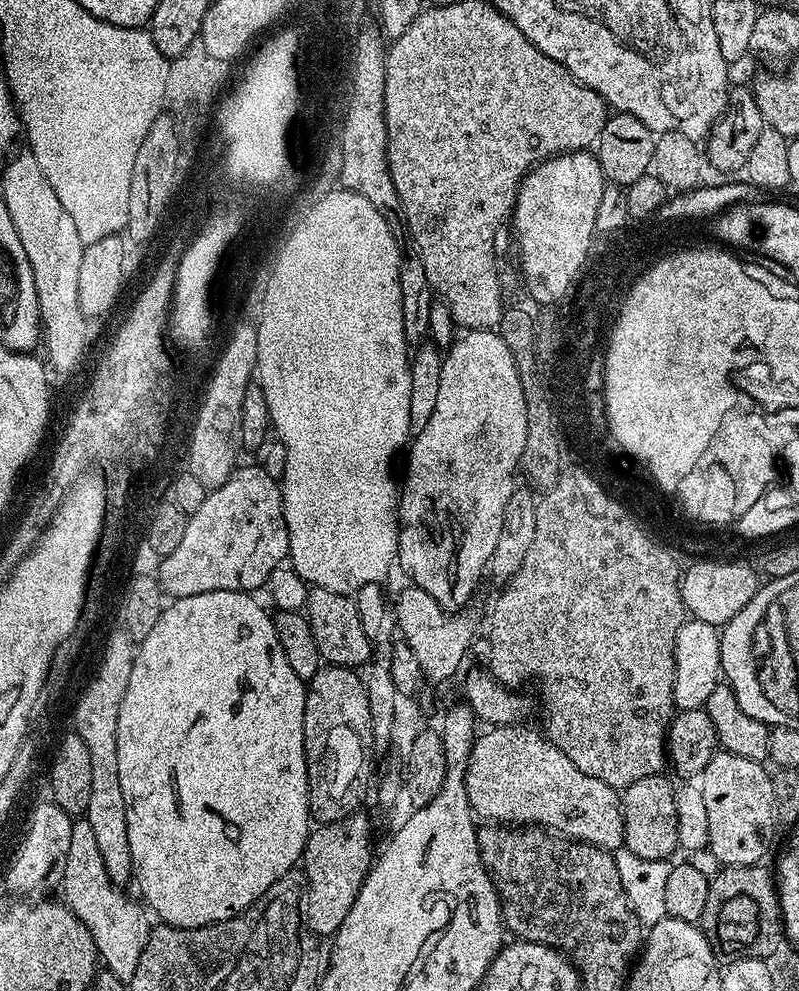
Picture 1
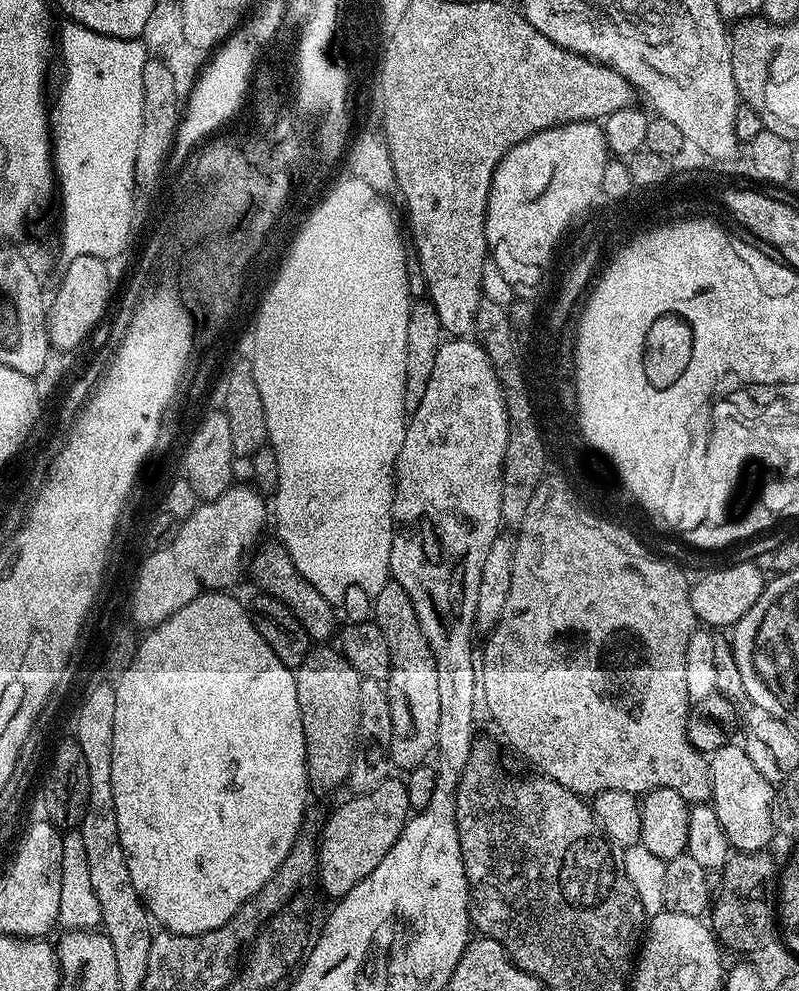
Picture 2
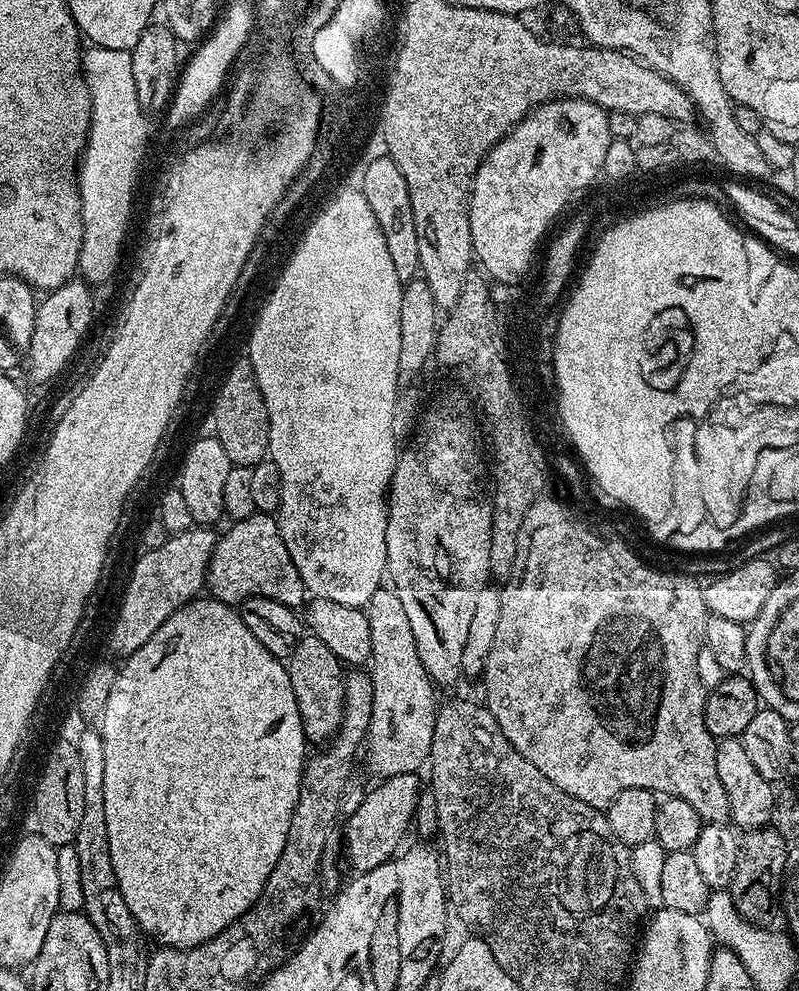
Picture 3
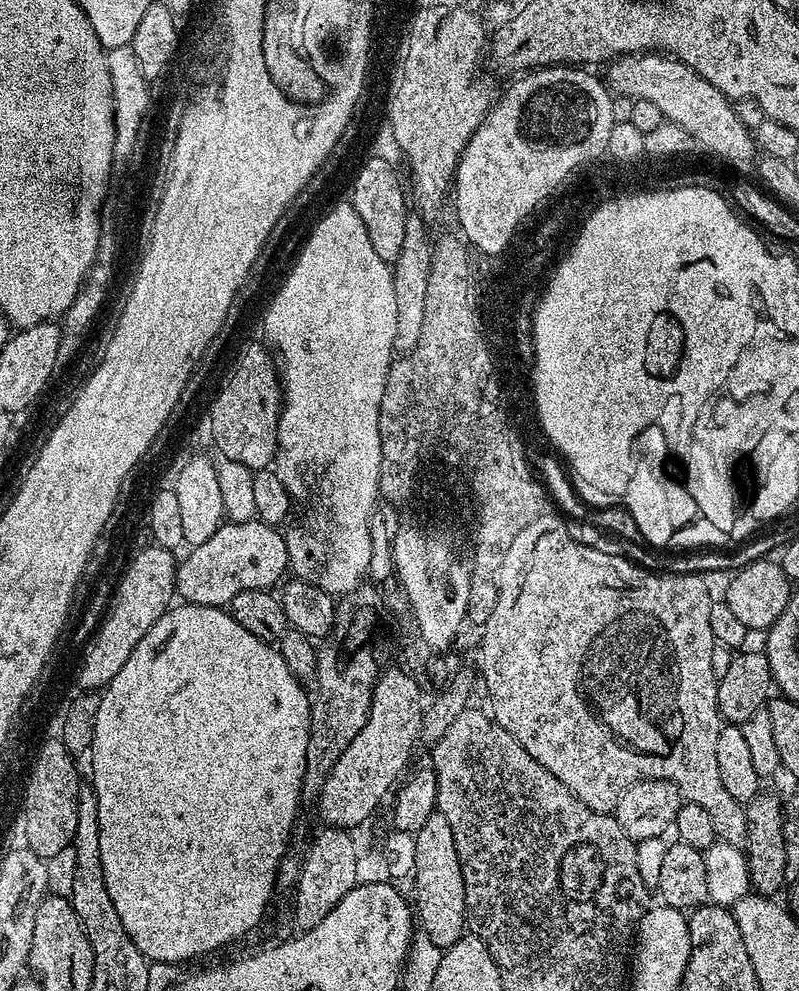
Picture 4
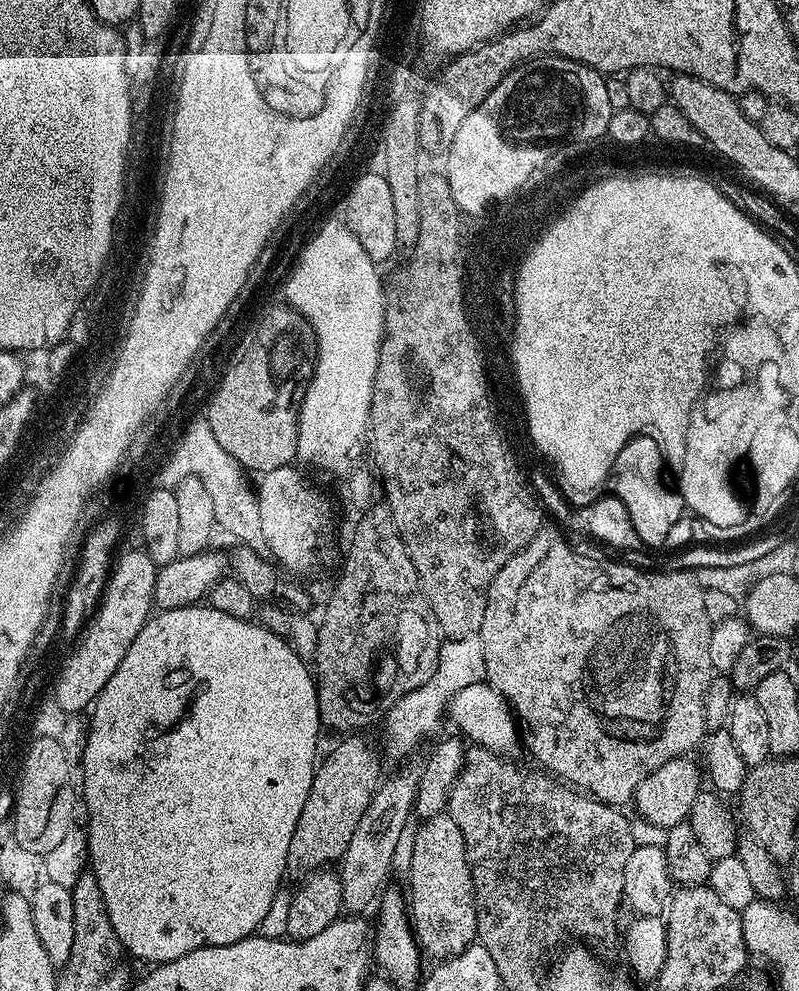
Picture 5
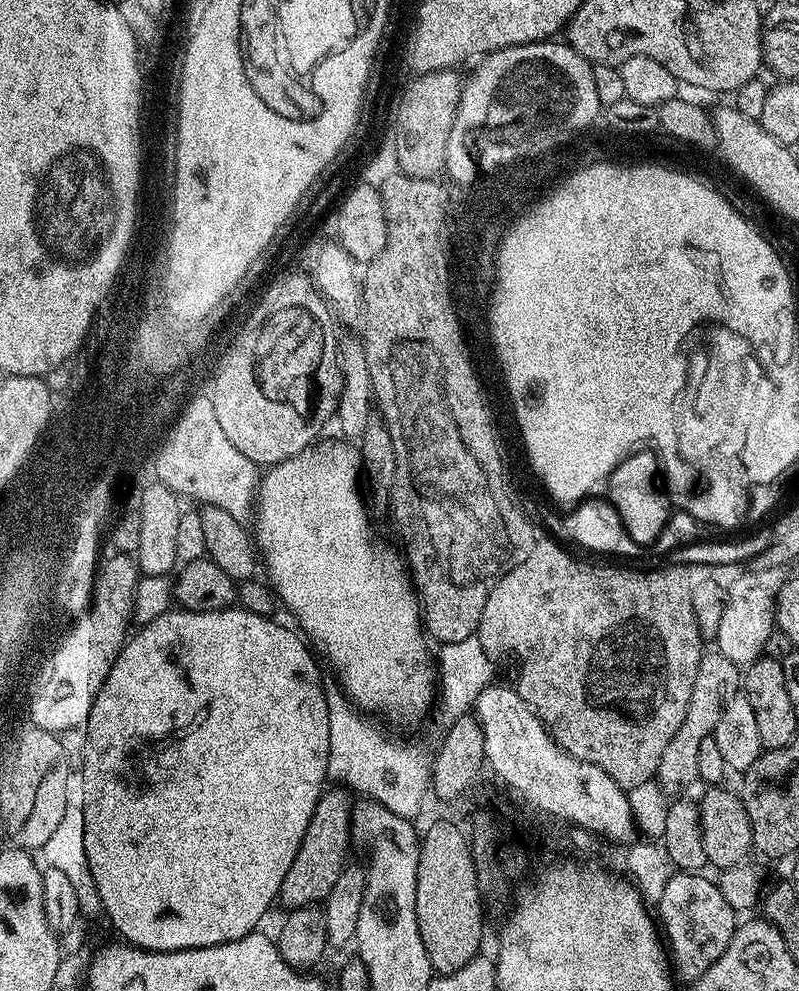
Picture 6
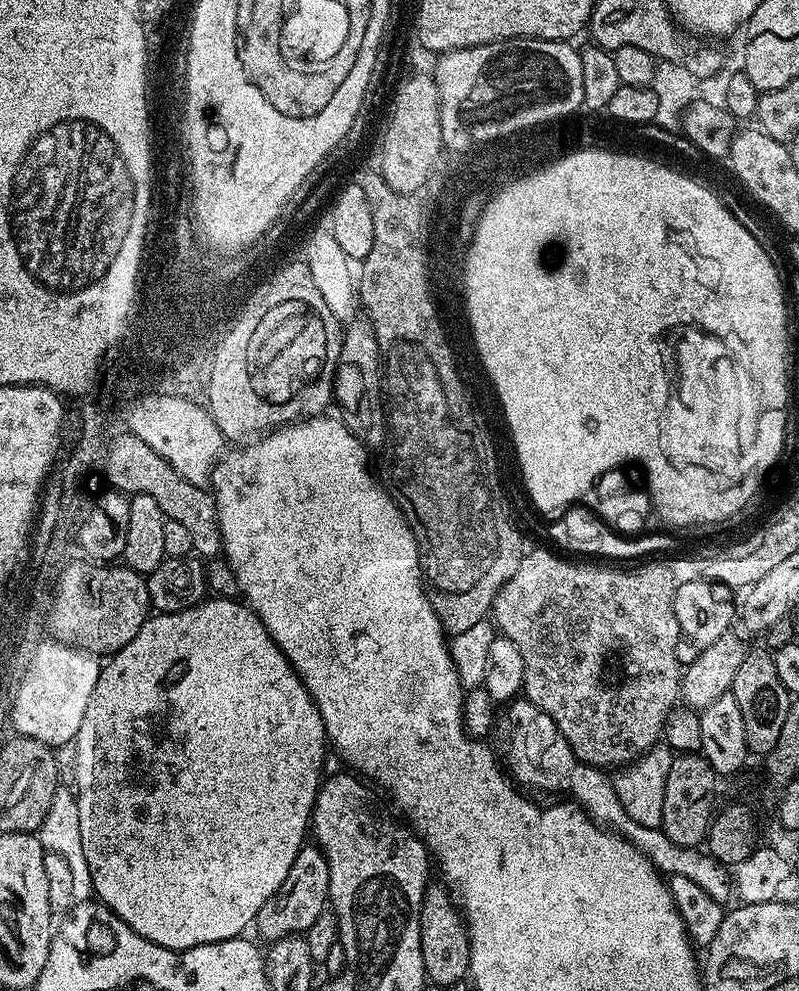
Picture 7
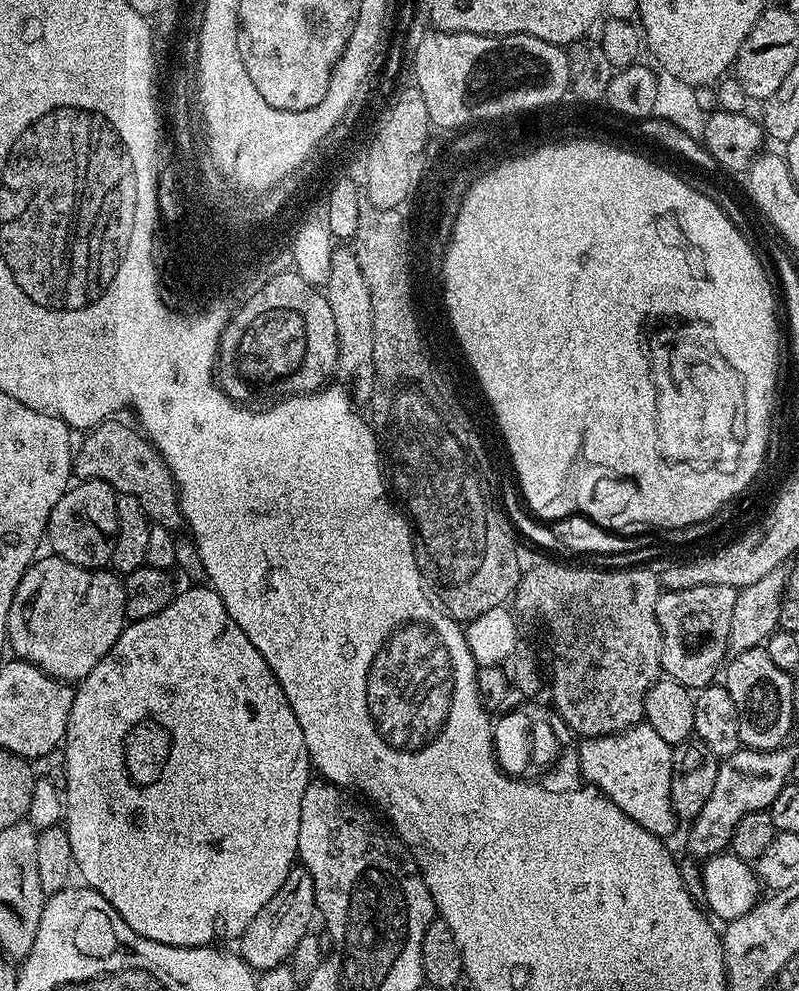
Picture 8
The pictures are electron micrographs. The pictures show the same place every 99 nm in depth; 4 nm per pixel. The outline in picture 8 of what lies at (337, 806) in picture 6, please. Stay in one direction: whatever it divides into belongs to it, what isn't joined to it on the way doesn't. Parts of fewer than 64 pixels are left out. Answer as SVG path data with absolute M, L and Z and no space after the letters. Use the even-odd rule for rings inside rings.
M293 866L290 874L286 874L286 882L278 886L278 894L254 914L250 926L240 935L238 954L257 973L291 961L292 951L301 941L302 936L310 932L312 919L317 919L316 895L314 894L314 878L302 866Z

